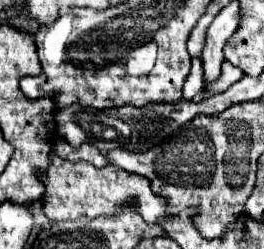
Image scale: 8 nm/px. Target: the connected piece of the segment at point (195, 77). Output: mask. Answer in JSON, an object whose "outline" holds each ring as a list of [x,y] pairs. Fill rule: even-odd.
{"outline":[[[192,56],[192,70],[184,82],[184,98],[194,98],[198,92],[204,90],[202,84],[202,62],[198,56]]]}

